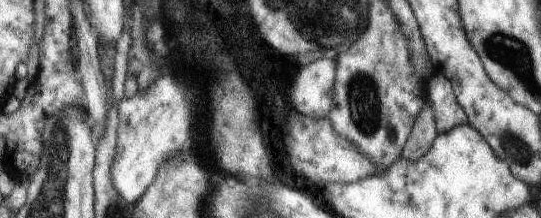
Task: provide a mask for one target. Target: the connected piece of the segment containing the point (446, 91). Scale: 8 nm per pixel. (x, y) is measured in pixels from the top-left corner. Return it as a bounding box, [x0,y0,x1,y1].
[428,75,468,135]

